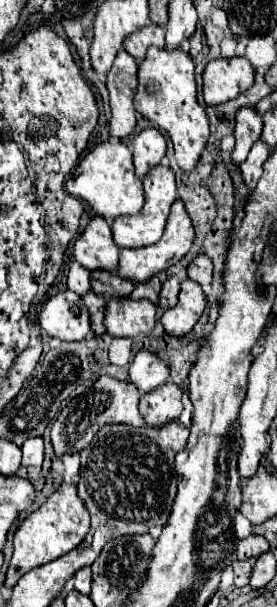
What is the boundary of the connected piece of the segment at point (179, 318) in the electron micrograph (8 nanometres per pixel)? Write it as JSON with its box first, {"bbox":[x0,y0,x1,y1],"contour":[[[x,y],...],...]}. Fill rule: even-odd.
{"bbox":[162,278,206,338],"contour":[[[184,278],[180,282],[180,300],[174,308],[168,308],[162,314],[162,324],[170,336],[180,338],[194,328],[204,308],[206,308],[206,298],[200,284],[196,284],[190,278]]]}

